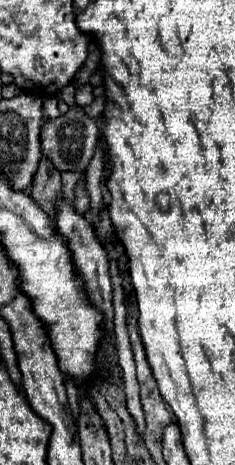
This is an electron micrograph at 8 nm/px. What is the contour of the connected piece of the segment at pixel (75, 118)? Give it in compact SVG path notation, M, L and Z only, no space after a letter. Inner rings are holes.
M70 108L68 114L44 122L40 132L40 144L42 154L52 162L58 172L84 172L98 144L98 124L96 120L88 118L80 108Z

